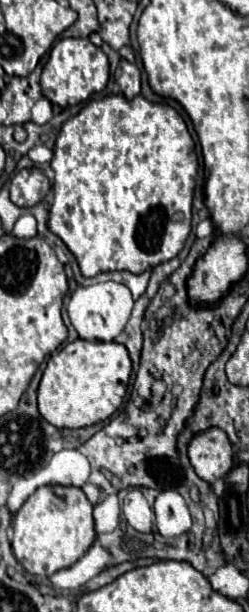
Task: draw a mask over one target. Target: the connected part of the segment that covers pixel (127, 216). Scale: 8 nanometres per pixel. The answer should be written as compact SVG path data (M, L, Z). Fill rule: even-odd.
M121 94L105 96L101 100L91 100L89 104L85 104L85 108L79 114L75 114L61 126L61 132L57 136L57 142L53 148L53 160L51 160L51 168L53 168L55 176L53 176L53 194L51 194L47 228L65 242L65 246L77 258L81 274L87 278L93 278L99 272L115 272L115 270L143 274L147 268L155 268L171 258L175 258L183 250L185 240L191 232L191 202L193 202L197 166L199 164L197 164L197 154L195 154L195 142L183 122L183 118L171 106L149 102L143 96L135 96L131 102L127 102Z

